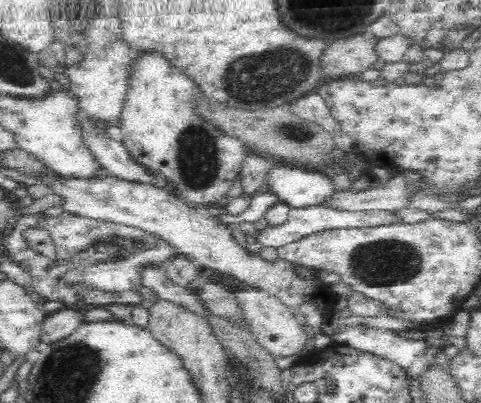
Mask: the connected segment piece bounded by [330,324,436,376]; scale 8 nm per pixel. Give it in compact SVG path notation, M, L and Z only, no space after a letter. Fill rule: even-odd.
M362 324L344 326L342 330L336 330L330 336L333 344L338 343L356 351L372 353L396 363L402 367L402 370L408 376L418 376L424 370L426 364L432 364L434 361L434 352L436 352L436 348L428 344L425 340L405 339L404 337L395 335L393 331L372 328Z

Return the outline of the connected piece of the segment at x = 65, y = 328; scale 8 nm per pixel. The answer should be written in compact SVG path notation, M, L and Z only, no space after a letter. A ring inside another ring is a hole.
M64 308L45 317L41 326L40 338L42 343L52 344L72 334L80 324L83 324L84 312Z

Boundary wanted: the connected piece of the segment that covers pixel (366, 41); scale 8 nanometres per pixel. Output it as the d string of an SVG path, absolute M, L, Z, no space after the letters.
M364 33L330 43L320 54L318 78L324 82L336 78L353 78L371 68L378 61L372 49L376 40L376 37Z

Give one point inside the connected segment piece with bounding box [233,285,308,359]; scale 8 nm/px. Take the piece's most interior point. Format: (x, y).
(277, 330)

